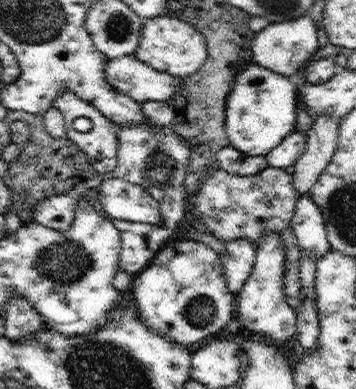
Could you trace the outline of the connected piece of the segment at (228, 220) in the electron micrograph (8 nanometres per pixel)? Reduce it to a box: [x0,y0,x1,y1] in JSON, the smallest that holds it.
[183,167,302,298]

